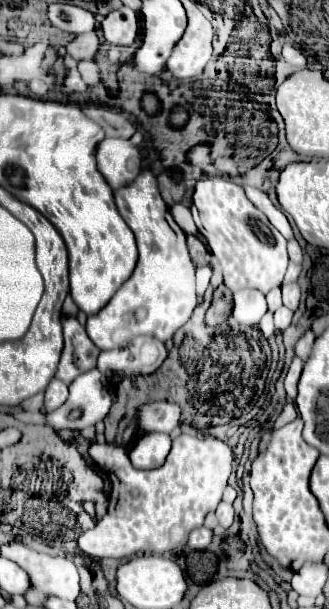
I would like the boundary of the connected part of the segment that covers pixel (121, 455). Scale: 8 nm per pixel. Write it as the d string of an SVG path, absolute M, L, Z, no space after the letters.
M185 433L179 435L177 439L173 439L165 463L159 469L151 471L135 469L123 445L93 443L89 447L89 455L107 473L111 481L107 513L97 521L93 529L85 531L79 537L80 551L91 557L129 559L143 553L181 553L185 543L187 552L204 551L213 537L211 530L201 527L209 511L217 509L215 515L224 529L228 529L234 522L233 502L237 493L234 488L227 486L233 451L227 443L215 437L199 439Z

